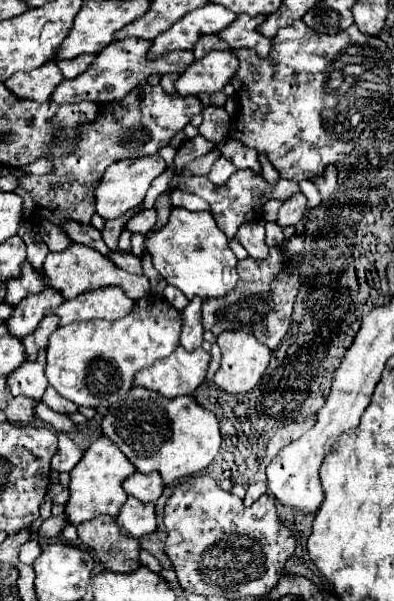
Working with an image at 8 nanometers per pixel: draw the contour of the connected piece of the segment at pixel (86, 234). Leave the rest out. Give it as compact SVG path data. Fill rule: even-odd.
M67 223L67 225L65 225L65 231L67 231L67 235L69 235L75 243L79 243L79 245L87 245L87 247L99 251L101 255L109 255L109 253L111 253L109 247L103 243L101 233L99 233L95 227L91 227L91 225L89 225L89 227L81 227L79 223Z

